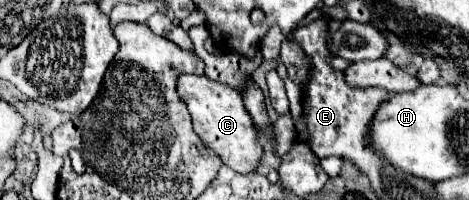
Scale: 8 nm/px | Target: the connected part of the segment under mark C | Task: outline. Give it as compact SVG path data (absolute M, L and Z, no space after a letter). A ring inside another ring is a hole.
M181 75L177 91L187 103L187 109L193 117L193 129L201 141L205 141L205 145L213 149L233 171L241 175L255 173L263 157L263 147L259 145L259 129L253 125L253 119L241 101L241 93L231 85L209 81L209 77L197 75Z

